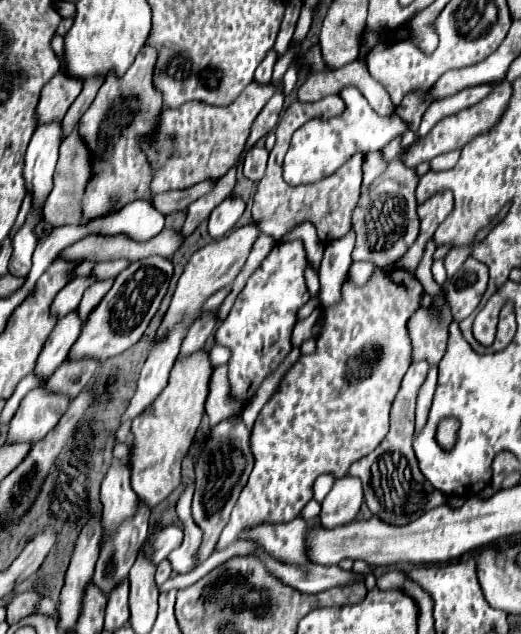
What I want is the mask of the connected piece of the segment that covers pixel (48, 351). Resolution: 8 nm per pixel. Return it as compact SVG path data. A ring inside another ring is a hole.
M75 312L67 314L57 322L53 332L49 334L35 366L35 376L39 380L47 380L65 360L65 354L69 352L69 346L77 340L77 334L81 332L81 320Z

